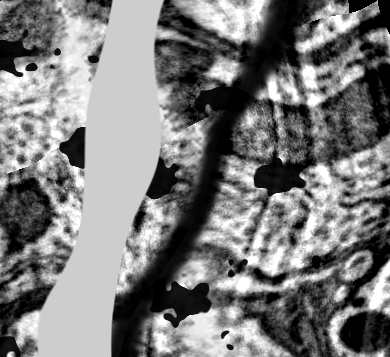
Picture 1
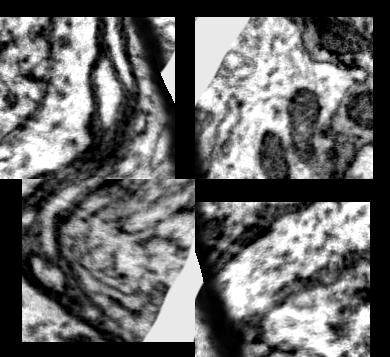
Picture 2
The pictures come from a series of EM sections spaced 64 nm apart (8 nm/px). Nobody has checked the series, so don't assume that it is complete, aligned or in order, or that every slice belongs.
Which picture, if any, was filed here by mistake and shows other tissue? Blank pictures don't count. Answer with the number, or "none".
none

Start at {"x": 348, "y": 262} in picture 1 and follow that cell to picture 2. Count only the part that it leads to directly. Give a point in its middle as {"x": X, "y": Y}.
{"x": 49, "y": 276}

